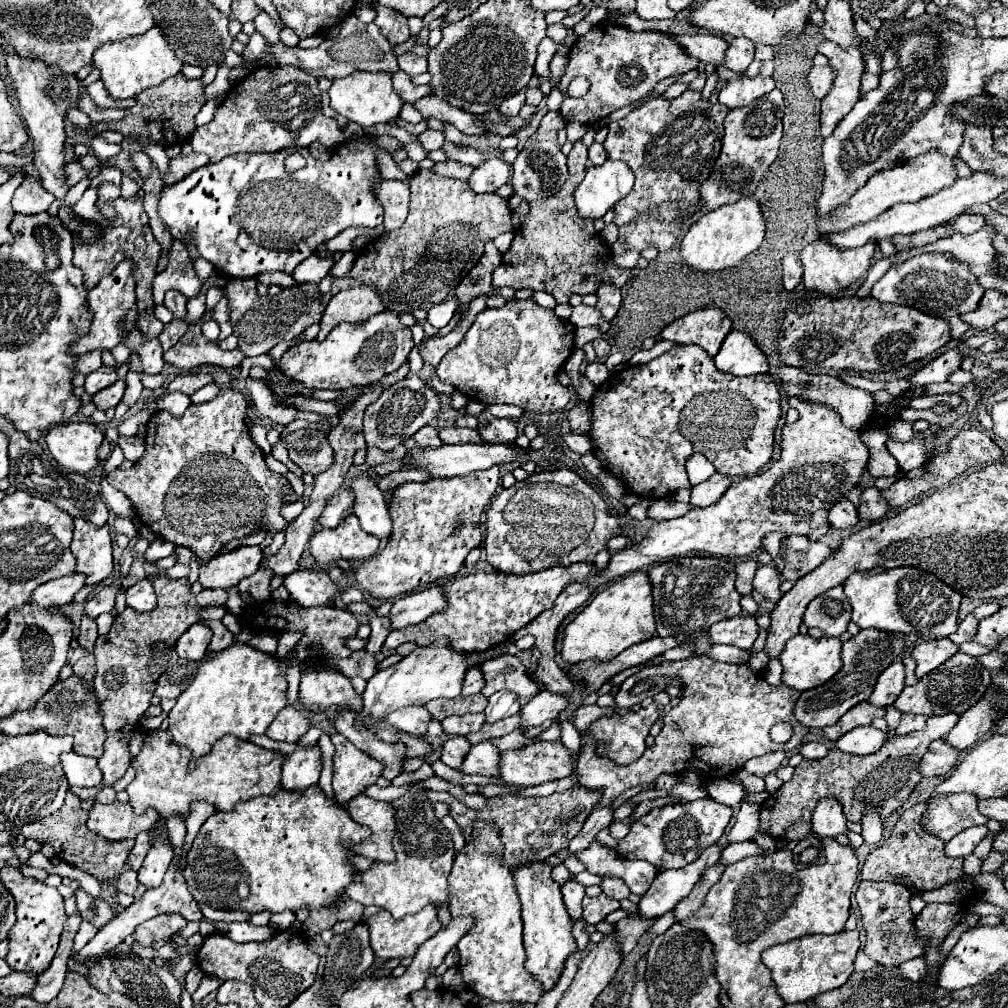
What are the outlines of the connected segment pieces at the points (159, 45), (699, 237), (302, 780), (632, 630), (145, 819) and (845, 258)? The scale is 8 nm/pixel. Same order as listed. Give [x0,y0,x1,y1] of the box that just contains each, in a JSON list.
[[93,26,183,98],[681,198,765,272],[283,746,323,792],[561,572,655,664],[87,802,159,840],[801,240,875,296]]

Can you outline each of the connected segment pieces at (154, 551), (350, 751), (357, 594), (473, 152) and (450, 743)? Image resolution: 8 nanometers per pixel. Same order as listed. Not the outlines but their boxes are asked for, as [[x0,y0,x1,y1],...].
[[145,538,175,562],[331,734,383,804],[341,586,365,605],[443,142,485,168],[441,736,469,768]]

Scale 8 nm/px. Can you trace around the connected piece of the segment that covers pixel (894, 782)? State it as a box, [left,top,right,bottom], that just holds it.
[759,714,959,842]

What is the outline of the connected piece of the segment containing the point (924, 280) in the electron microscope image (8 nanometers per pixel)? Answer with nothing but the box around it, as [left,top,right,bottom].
[871,252,985,320]

